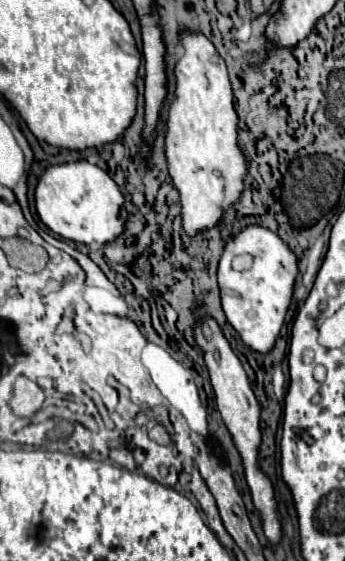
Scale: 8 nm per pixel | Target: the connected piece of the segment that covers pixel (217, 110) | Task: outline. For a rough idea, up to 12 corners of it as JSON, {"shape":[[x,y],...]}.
{"shape":[[181,32],[165,154],[183,230],[215,228],[247,164],[223,58]]}

